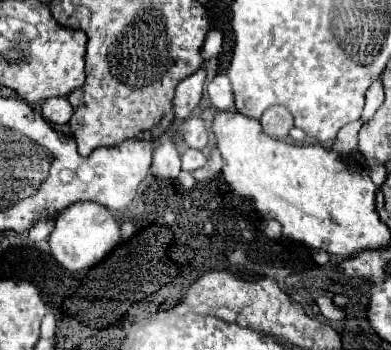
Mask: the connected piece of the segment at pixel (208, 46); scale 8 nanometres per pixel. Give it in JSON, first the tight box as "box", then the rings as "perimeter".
{"box":[201,30,223,60],"perimeter":[[[211,30],[211,32],[207,34],[207,38],[205,38],[203,48],[201,48],[201,56],[203,56],[203,60],[209,60],[209,58],[217,56],[219,50],[221,50],[221,44],[223,44],[223,36],[221,36],[221,32]]]}

